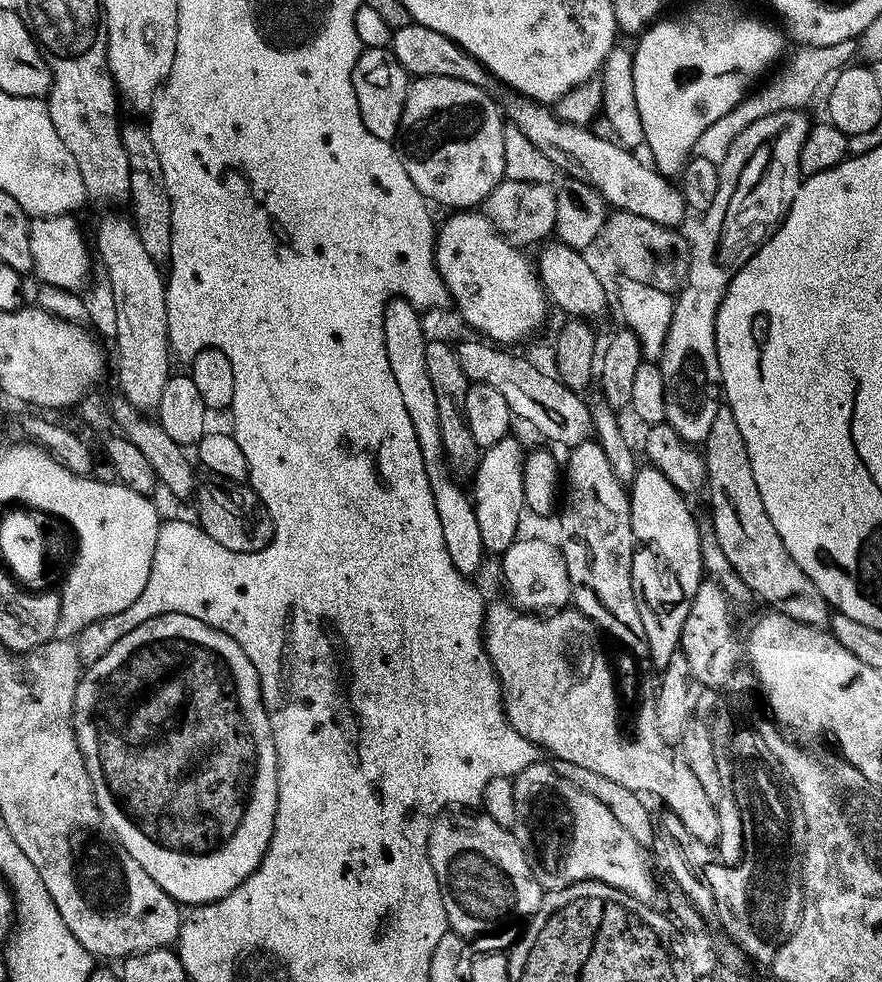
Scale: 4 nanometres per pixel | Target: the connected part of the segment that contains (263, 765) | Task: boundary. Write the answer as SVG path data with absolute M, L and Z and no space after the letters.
M167 612L142 622L142 626L118 638L118 642L102 654L94 672L100 679L100 697L96 700L96 752L89 751L86 759L96 804L112 829L112 835L119 840L126 854L130 854L130 858L134 858L134 862L138 862L138 866L142 866L142 870L146 870L146 874L150 874L150 878L154 878L154 882L158 882L158 886L166 890L168 897L177 904L195 906L221 900L260 864L272 837L278 806L278 762L272 723L264 705L264 695L260 692L260 679L250 658L242 654L238 642L206 626L206 622L198 622L198 618L186 614Z

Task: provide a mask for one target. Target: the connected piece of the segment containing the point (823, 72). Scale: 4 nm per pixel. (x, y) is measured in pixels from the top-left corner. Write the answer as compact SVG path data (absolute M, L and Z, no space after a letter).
M847 39L846 42L834 43L832 46L810 47L805 45L795 50L788 65L765 88L757 87L755 91L741 100L737 108L730 110L730 114L718 118L718 122L714 122L714 126L710 126L706 134L698 138L694 149L696 156L709 159L710 162L719 165L730 150L730 142L734 142L734 138L738 138L738 134L742 134L746 126L754 126L754 122L758 122L760 118L786 110L807 109L812 95L823 86L824 78L844 68L853 59L851 58L853 54L857 53L858 44L856 40Z

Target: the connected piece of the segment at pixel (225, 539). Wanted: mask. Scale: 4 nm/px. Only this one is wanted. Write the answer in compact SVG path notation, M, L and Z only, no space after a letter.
M218 478L204 481L194 493L198 526L223 549L235 553L256 553L271 540L271 523L261 510L253 489L246 484L222 481Z

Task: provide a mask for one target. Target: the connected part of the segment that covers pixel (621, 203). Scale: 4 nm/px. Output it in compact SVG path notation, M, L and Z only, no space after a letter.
M527 98L512 99L516 100L509 102L508 112L506 108L507 119L516 124L518 130L522 130L522 134L526 134L526 138L530 138L530 142L534 142L534 146L538 146L538 150L542 150L546 154L546 158L550 158L550 162L554 162L557 170L561 173L568 172L564 174L567 174L571 179L586 182L594 190L598 190L603 196L605 204L613 209L638 214L642 218L650 218L650 222L661 224L667 228L679 229L681 227L680 223L684 220L684 212L686 213L684 195L669 177L656 171L651 163L645 162L643 164L636 157L635 151L621 146L615 139L607 138L608 140L603 140L602 137L588 132L592 130L587 127L566 123L556 115L551 107L538 104L536 101Z

